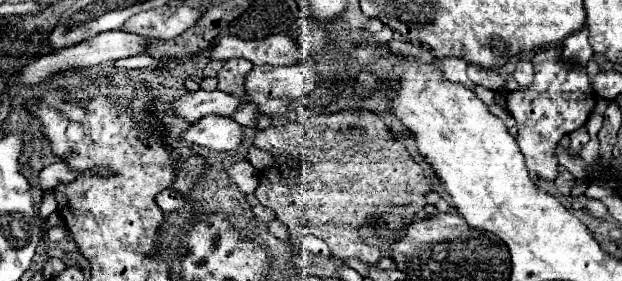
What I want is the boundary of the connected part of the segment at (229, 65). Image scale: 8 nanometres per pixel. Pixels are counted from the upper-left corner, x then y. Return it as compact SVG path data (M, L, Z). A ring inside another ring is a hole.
M244 58L226 60L222 68L218 70L218 90L230 92L230 94L244 94L244 78L252 70L252 62Z

